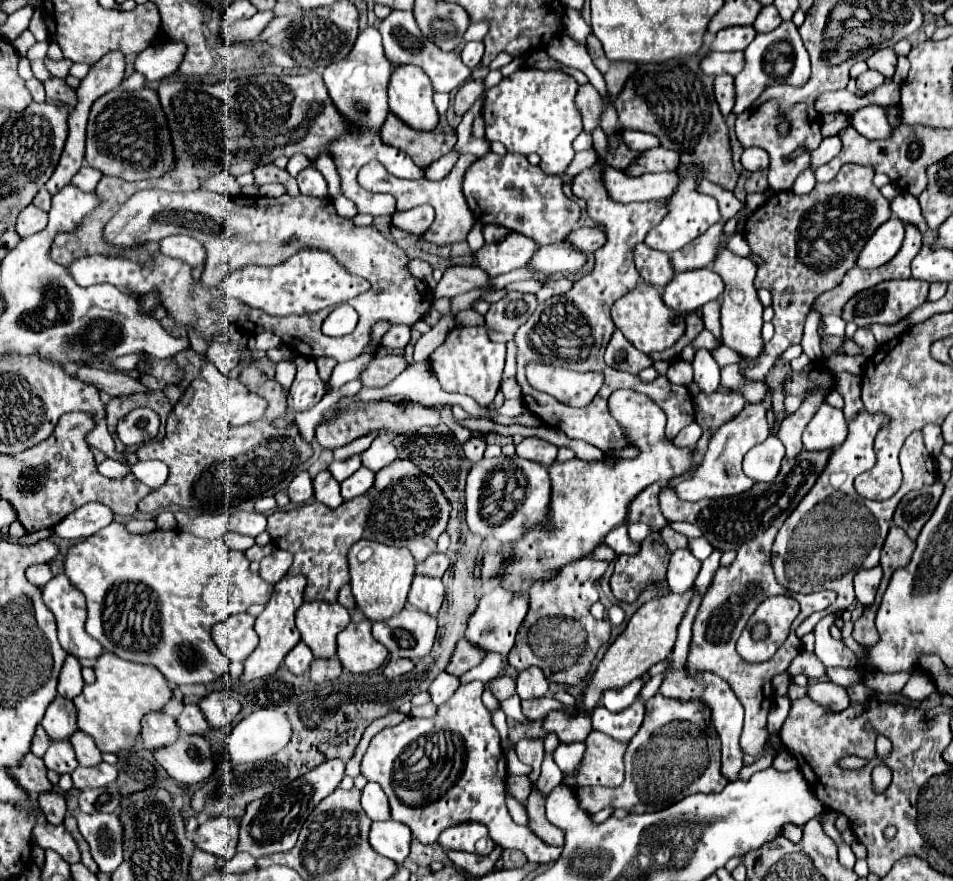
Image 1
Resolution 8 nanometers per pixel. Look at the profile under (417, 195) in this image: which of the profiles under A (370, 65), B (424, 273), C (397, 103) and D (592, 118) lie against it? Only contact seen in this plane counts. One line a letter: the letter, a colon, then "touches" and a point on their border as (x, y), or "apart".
A: touches (388, 173)
B: apart
C: apart
D: apart

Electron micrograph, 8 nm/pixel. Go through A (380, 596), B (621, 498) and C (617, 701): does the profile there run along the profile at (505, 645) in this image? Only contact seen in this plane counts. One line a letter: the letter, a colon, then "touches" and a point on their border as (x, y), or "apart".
A: apart
B: touches (510, 590)
C: apart

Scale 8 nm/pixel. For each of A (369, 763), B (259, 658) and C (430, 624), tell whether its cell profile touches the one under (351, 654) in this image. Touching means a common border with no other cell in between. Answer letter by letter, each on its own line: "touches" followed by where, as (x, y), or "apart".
A: apart
B: apart
C: touches (378, 640)

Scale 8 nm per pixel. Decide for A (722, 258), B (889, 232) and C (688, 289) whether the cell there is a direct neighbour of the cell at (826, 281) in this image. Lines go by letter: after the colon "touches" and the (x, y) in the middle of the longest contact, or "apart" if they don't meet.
A: touches (756, 356)
B: touches (869, 237)
C: apart

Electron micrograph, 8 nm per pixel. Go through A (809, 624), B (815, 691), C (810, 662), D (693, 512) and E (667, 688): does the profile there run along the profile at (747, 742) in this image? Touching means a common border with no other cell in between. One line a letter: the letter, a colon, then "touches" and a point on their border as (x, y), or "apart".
A: touches (804, 619)
B: apart
C: touches (793, 659)
D: touches (757, 535)
E: touches (734, 695)

